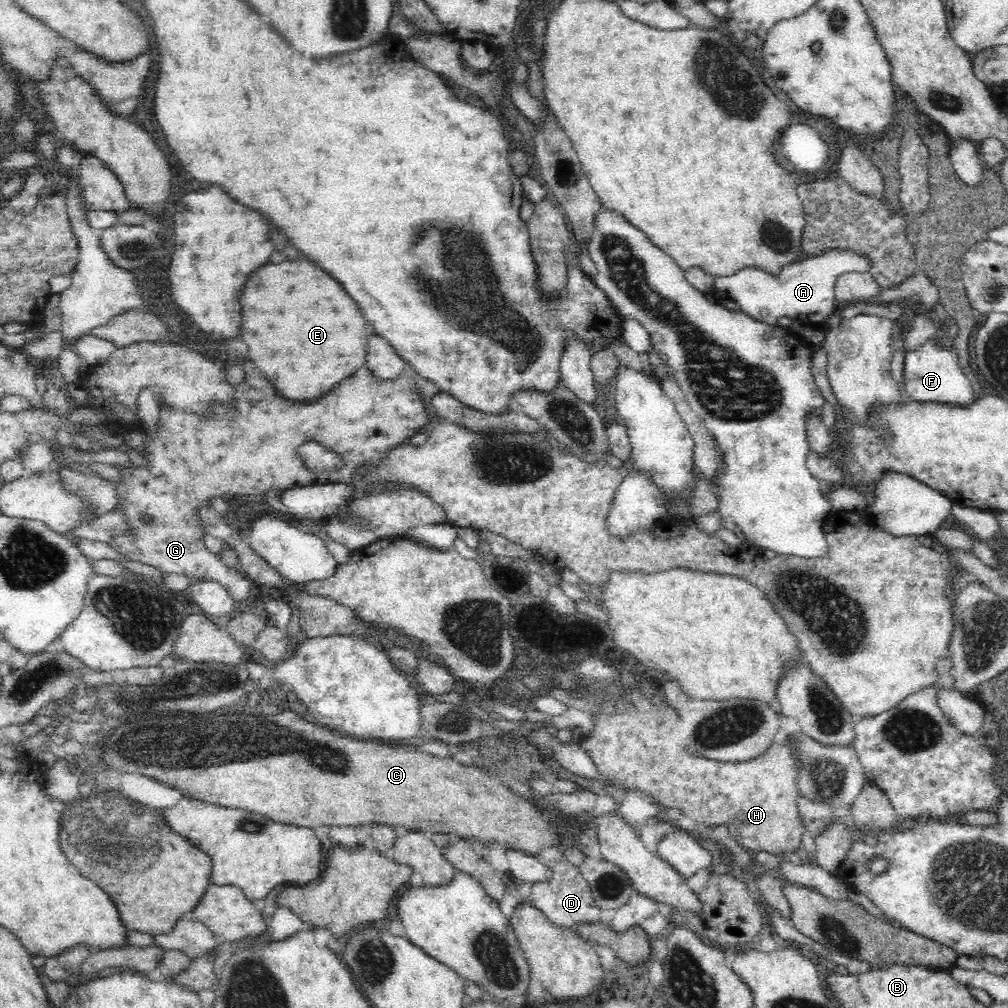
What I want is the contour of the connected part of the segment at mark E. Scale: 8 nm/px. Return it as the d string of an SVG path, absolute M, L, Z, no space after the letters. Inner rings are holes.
M306 258L282 264L266 264L256 270L248 278L248 284L242 292L242 316L242 340L248 344L252 362L264 372L268 382L272 382L272 386L292 402L318 400L366 362L368 336L362 312L332 276L310 264Z

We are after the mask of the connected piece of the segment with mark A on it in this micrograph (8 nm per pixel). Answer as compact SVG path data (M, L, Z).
M828 250L820 256L808 256L790 263L778 275L748 267L730 276L716 277L713 291L716 302L769 325L776 325L782 316L804 325L819 325L838 312L839 303L835 300L837 278L848 272L870 272L869 260L851 250Z

